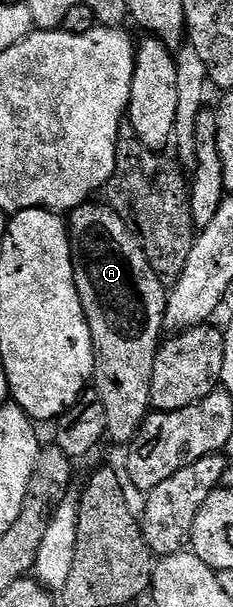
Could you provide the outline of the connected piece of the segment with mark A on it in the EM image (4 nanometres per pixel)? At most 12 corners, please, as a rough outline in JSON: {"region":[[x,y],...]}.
{"region":[[70,211],[93,386],[127,444],[151,404],[168,291],[130,221]]}

